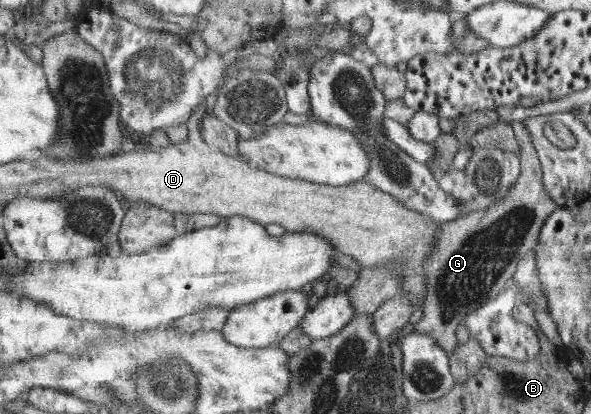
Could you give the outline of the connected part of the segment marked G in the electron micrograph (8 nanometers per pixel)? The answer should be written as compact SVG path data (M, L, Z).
M524 121L511 125L522 147L520 178L511 192L496 204L440 224L435 247L427 256L425 314L424 319L416 324L416 331L432 336L449 357L459 346L458 325L508 286L524 256L537 246L542 227L559 209L544 184L545 172L531 137L532 131Z

